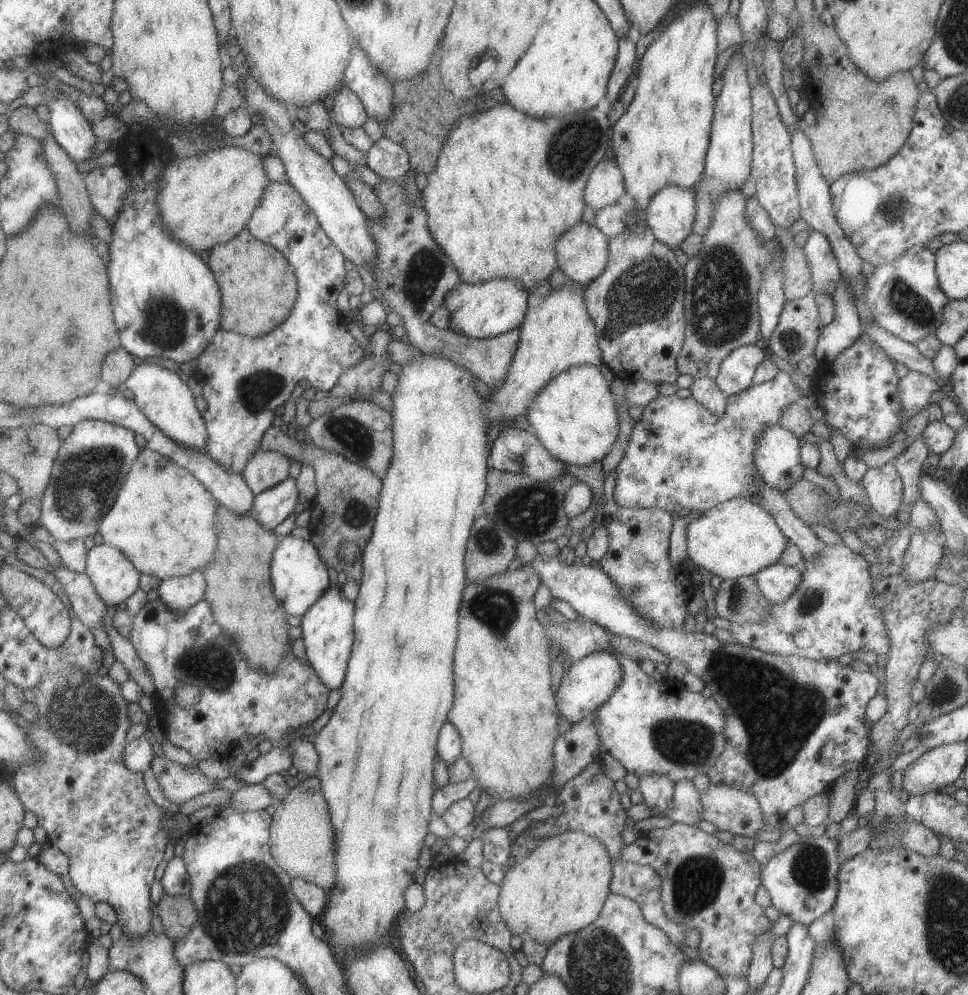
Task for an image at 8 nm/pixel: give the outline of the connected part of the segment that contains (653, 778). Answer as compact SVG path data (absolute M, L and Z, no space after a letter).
M647 774L638 778L638 789L643 797L643 804L651 811L651 816L665 816L673 796L674 782L661 774Z

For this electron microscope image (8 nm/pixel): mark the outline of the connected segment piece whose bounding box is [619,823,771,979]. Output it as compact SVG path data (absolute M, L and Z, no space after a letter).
M674 823L671 829L662 829L659 831L658 837L648 837L646 834L641 833L639 838L632 842L631 844L623 846L619 850L619 858L623 862L633 862L637 864L647 864L653 870L656 870L659 873L660 879L662 880L662 888L660 892L660 898L662 900L662 908L665 912L665 916L677 924L683 924L686 930L697 930L700 936L700 943L698 946L698 954L700 960L703 961L707 966L716 970L719 975L727 975L730 978L741 978L743 979L748 971L751 959L753 958L753 944L755 940L759 940L759 934L767 932L771 928L769 920L765 917L765 910L760 905L757 905L753 899L753 894L755 890L759 888L760 885L760 876L761 876L761 865L757 863L757 860L749 852L739 852L731 844L723 844L722 841L719 841L714 834L706 833L705 831L699 829L695 825L686 825L683 823Z

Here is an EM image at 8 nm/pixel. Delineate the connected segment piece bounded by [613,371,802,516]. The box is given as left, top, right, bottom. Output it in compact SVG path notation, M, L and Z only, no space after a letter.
M783 371L777 372L777 376L769 382L764 382L760 385L751 385L747 390L740 392L739 394L732 394L726 397L725 412L721 416L713 415L707 408L701 406L693 397L680 398L677 395L669 396L656 396L651 402L648 402L642 407L641 419L633 422L633 428L631 428L630 441L627 442L627 448L623 458L617 463L615 471L615 486L613 498L617 501L617 504L626 506L627 508L656 508L666 510L673 516L681 515L685 512L707 512L710 508L713 508L716 504L725 502L732 498L746 498L751 502L760 502L761 496L759 496L759 488L757 484L763 482L759 474L759 470L755 468L755 464L751 456L755 452L755 446L757 446L757 436L763 432L763 428L767 426L780 426L779 420L783 416L783 410L787 406L791 406L793 403L802 402L801 390L793 384L791 377L785 374Z

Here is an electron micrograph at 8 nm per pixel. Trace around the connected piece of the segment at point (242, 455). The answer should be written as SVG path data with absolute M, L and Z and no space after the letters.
M268 181L258 204L255 204L255 210L247 220L246 227L253 238L272 246L285 256L285 260L293 268L297 292L289 316L271 332L257 338L249 338L220 328L211 336L211 342L197 358L194 376L201 386L201 394L207 407L202 413L207 432L206 451L211 460L215 460L215 464L233 474L241 474L247 461L259 449L265 430L277 423L273 415L275 408L284 404L295 386L308 380L316 391L329 392L335 386L341 372L359 364L363 356L363 350L349 333L345 317L335 306L339 292L344 289L344 256L323 232L297 191L289 183Z

